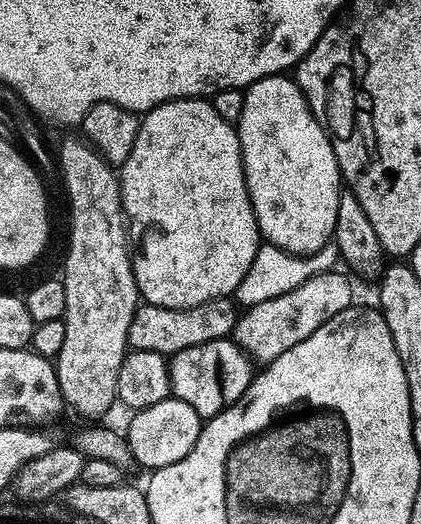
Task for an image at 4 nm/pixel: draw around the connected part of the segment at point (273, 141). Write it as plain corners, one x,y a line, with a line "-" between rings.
275,75
254,81
244,90
244,107
236,122
242,148
242,166
250,202
258,220
258,232
269,244
285,253
309,255
331,244
337,219
340,174
338,160
326,128
314,118
306,96
290,75

